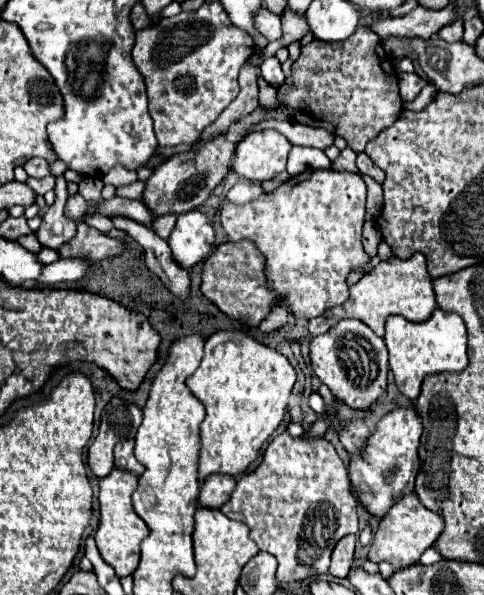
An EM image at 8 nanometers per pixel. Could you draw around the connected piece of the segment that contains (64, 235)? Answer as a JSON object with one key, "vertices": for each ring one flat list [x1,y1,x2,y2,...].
{"vertices":[[62,176,58,178,54,192,56,192,56,202,42,216,42,224,36,230,36,238,40,240,40,244,44,248,56,250,58,246,68,242,76,234,76,222,72,222,64,216,64,204,66,204,68,192,66,192,66,180]]}

